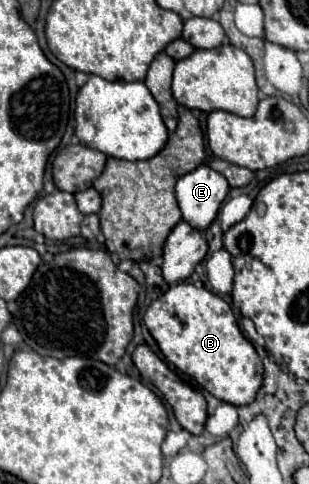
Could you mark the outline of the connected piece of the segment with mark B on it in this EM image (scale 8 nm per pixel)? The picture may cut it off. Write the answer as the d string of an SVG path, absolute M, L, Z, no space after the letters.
M180 283L150 303L144 323L164 357L180 371L194 377L216 399L232 405L248 405L262 387L262 359L242 335L230 305L204 287Z

